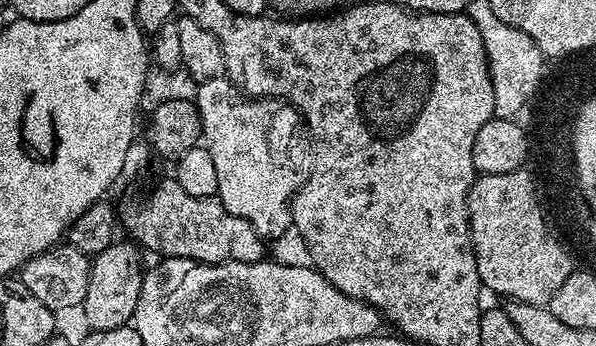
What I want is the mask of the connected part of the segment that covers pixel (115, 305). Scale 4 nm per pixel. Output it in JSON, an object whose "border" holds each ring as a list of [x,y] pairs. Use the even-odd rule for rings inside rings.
{"border":[[[117,240],[110,248],[106,248],[91,259],[89,287],[82,305],[82,313],[84,312],[84,318],[88,321],[86,324],[88,330],[118,328],[133,321],[145,271],[140,268],[141,251],[131,241],[128,242]]]}

